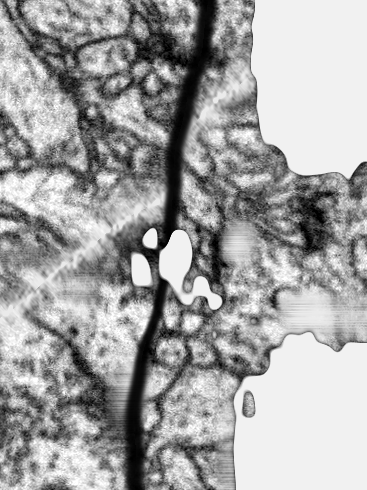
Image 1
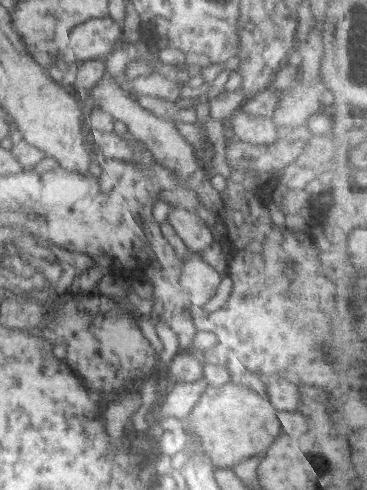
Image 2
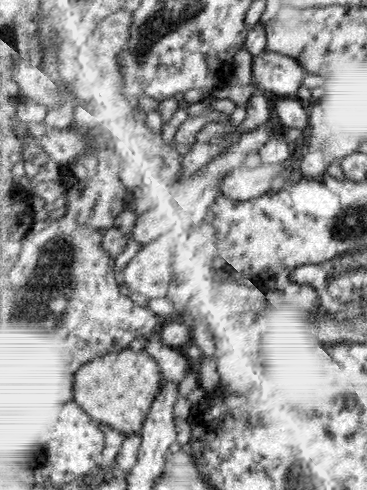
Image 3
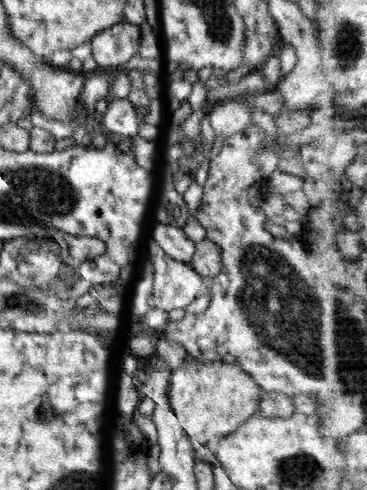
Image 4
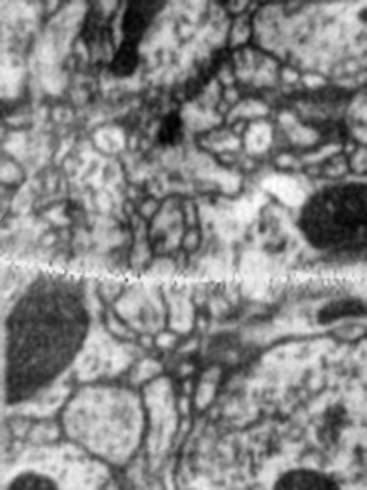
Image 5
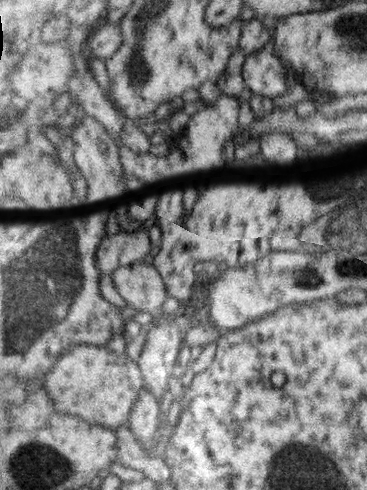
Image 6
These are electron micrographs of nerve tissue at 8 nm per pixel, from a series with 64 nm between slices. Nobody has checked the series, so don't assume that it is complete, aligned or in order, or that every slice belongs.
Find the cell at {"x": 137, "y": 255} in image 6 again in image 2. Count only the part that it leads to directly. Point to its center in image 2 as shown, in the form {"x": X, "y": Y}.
{"x": 189, "y": 225}

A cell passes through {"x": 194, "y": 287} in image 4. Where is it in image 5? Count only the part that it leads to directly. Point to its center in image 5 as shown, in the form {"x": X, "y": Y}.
{"x": 141, "y": 310}

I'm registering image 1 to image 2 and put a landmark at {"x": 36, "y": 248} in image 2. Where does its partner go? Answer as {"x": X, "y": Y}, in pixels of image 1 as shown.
{"x": 37, "y": 243}

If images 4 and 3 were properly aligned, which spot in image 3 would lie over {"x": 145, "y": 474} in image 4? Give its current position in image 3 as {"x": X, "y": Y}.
{"x": 188, "y": 444}

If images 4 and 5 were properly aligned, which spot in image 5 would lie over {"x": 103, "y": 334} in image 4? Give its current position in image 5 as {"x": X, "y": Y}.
{"x": 274, "y": 337}

